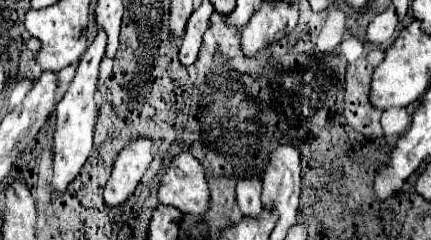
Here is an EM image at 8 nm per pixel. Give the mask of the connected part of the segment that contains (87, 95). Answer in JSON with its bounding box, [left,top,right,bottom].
[51,30,107,196]

